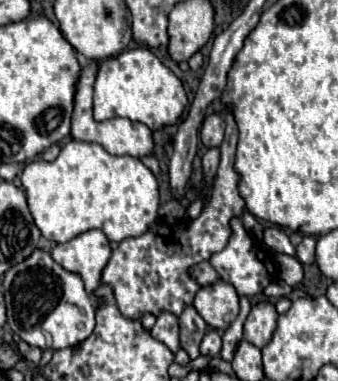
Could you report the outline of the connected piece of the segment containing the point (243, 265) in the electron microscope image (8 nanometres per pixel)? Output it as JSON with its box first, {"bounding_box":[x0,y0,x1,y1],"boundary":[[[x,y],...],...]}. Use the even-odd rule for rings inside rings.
{"bounding_box":[208,218,272,296],"boundary":[[[238,218],[230,220],[230,230],[232,230],[232,236],[228,238],[226,248],[222,252],[212,254],[208,262],[214,266],[214,270],[222,280],[230,282],[236,288],[240,296],[256,296],[272,282],[272,272],[270,272],[272,258],[262,248],[258,248],[258,244],[252,240],[252,236],[246,232],[246,228]]]}

